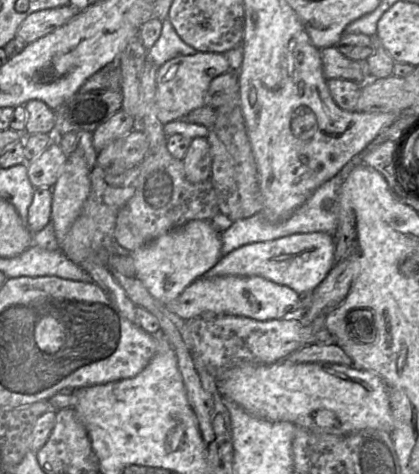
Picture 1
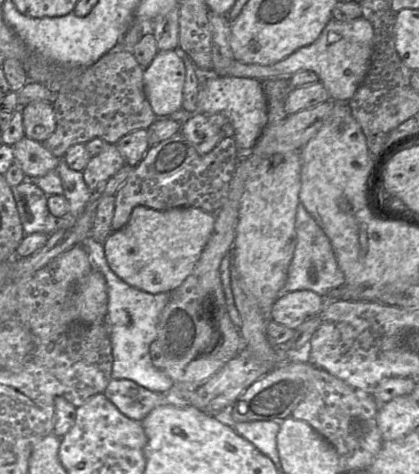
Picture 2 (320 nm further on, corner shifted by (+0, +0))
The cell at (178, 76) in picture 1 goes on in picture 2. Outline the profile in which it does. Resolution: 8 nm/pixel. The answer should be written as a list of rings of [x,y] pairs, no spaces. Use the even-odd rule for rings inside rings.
[[[158,51],[150,65],[144,69],[144,92],[157,118],[167,118],[182,109],[186,68],[175,51]]]

